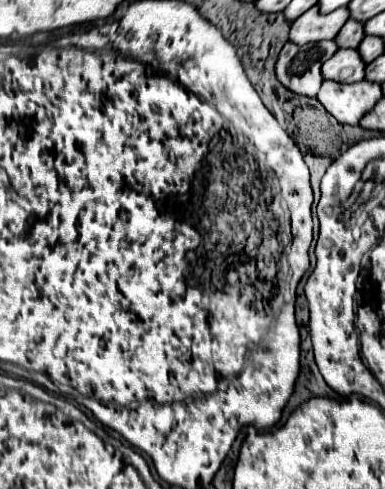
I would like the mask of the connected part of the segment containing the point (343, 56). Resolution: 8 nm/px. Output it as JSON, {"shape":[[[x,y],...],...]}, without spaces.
{"shape":[[[343,48],[331,60],[327,60],[327,64],[323,64],[323,78],[343,84],[359,82],[365,80],[365,66],[367,62],[361,58],[357,48]]]}

